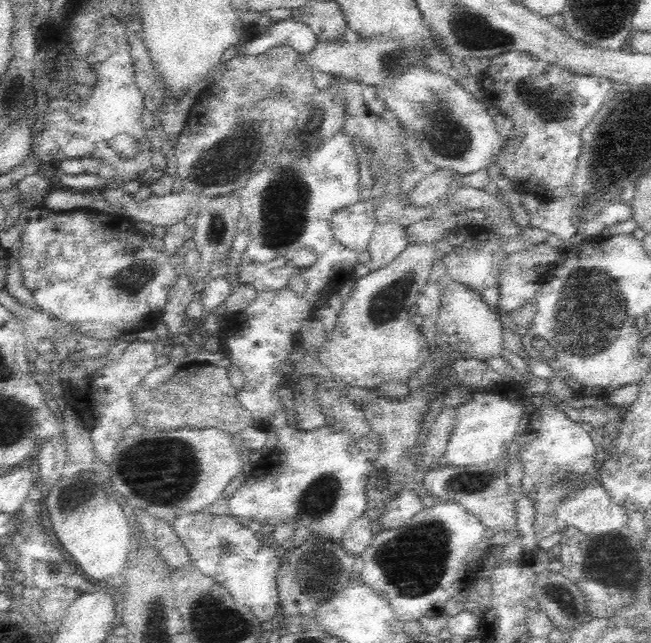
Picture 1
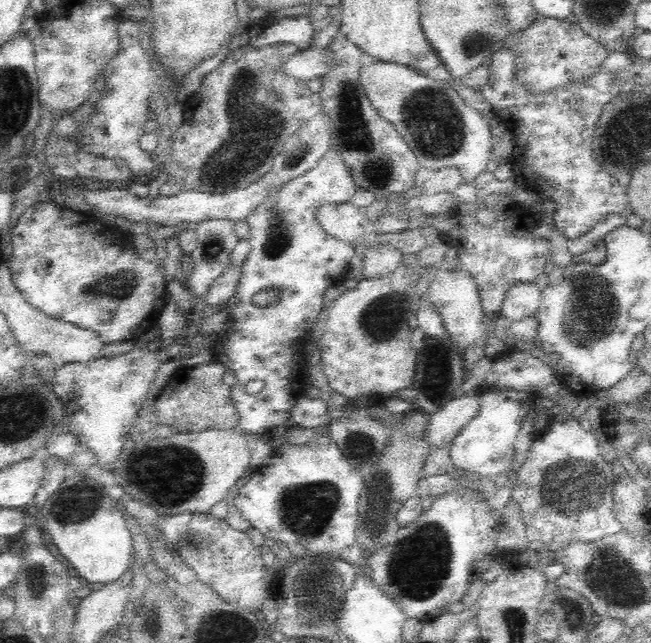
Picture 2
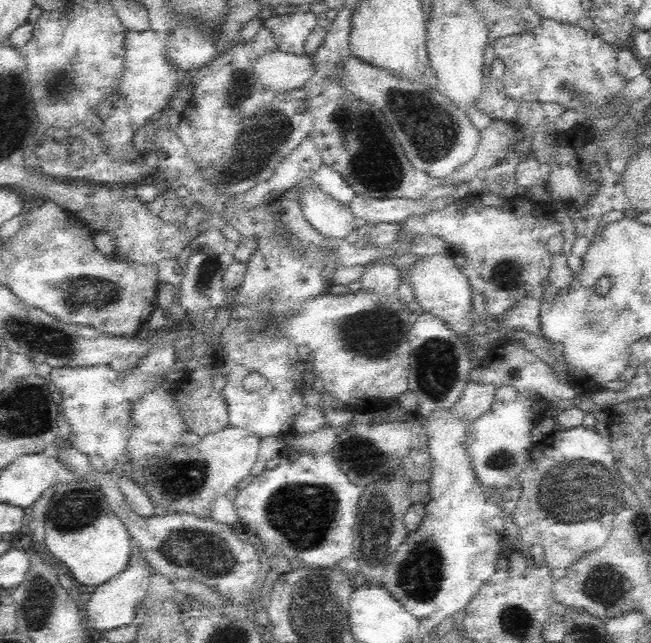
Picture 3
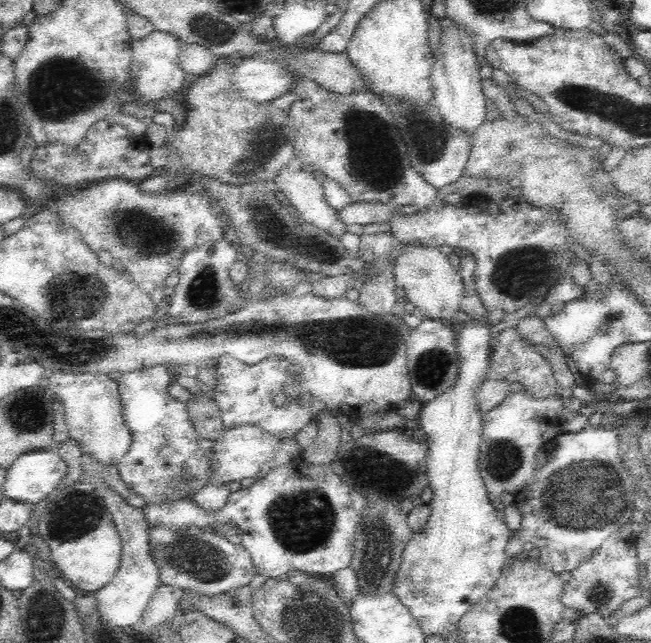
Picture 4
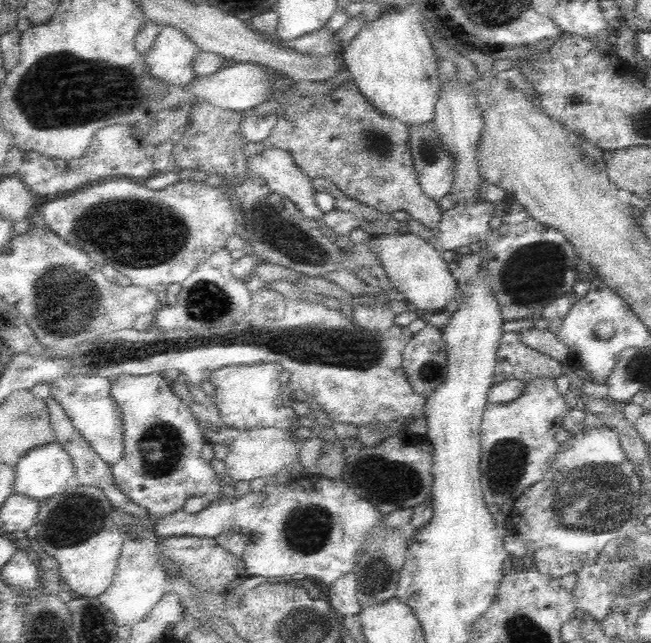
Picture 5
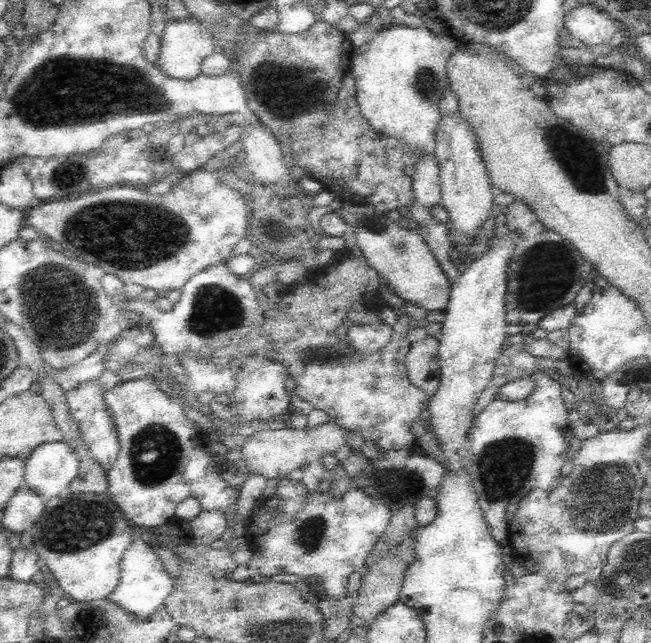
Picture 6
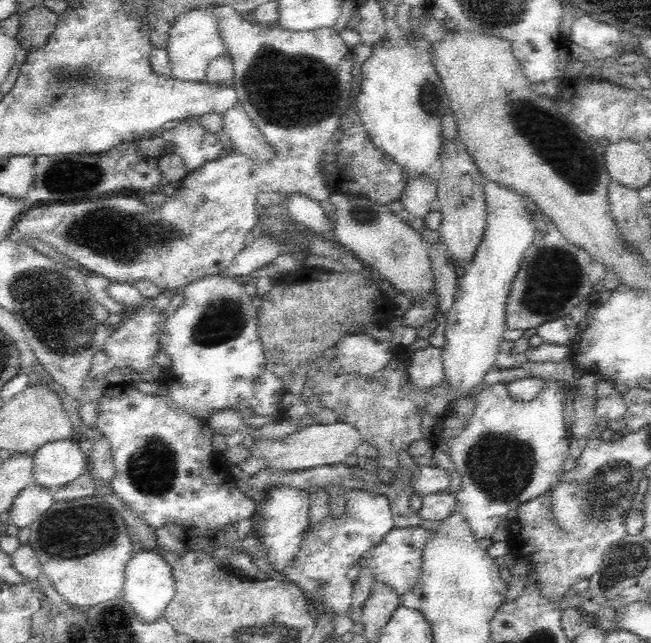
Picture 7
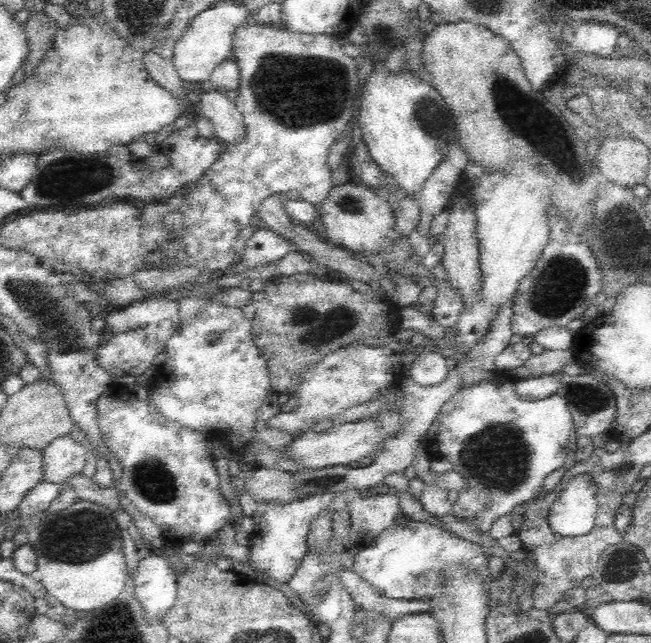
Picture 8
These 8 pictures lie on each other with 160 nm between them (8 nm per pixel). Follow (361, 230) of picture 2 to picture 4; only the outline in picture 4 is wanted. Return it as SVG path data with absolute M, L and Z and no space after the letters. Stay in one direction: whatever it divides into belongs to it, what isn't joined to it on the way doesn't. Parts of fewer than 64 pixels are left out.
M284 167L276 175L274 181L278 185L278 190L284 194L293 208L300 213L303 222L314 225L337 239L347 232L347 224L339 217L338 210L328 204L324 194L323 183L314 176L314 173L294 169L293 167Z

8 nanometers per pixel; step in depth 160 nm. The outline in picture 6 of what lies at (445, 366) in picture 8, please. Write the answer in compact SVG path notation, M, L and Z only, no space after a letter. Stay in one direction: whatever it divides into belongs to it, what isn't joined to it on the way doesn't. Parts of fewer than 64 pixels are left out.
M426 335L410 345L404 366L407 377L416 388L432 396L438 390L441 375L439 363L439 340Z

